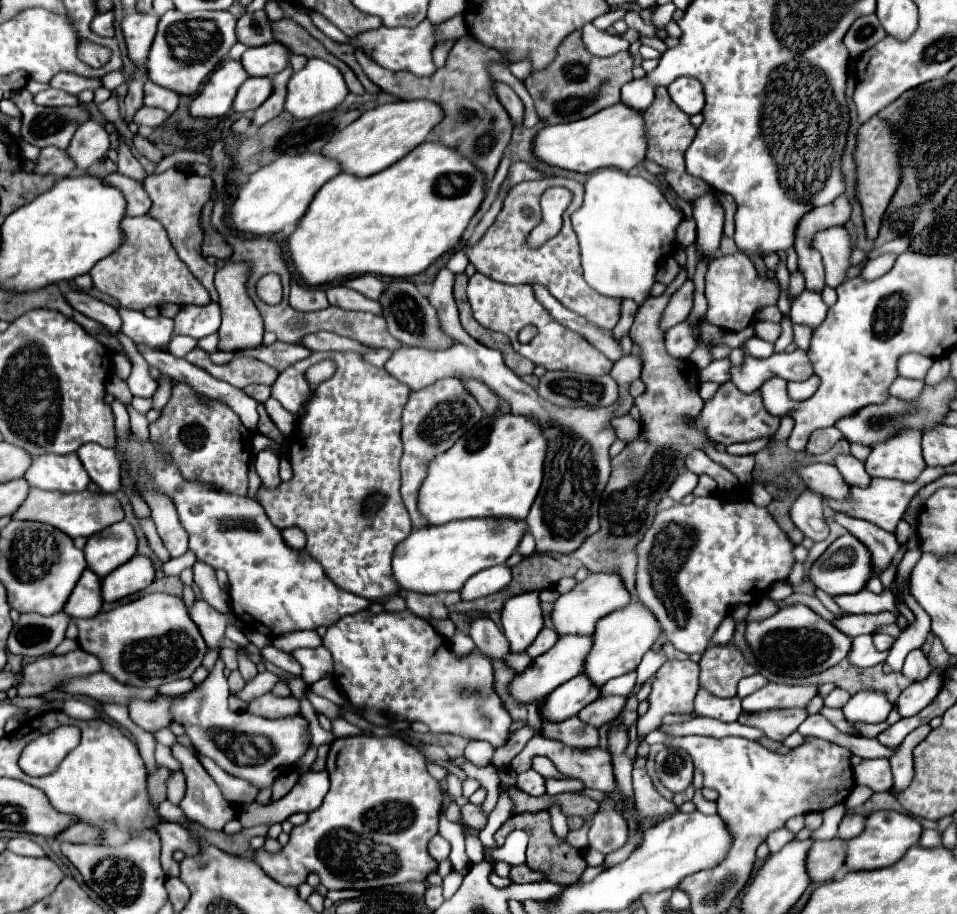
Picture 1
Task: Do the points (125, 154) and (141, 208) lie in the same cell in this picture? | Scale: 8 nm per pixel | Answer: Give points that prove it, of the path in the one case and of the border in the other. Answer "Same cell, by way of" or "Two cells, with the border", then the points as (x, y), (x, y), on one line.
Two cells, with the border (118, 172), (119, 174), (127, 176), (127, 178), (132, 178), (137, 182), (143, 183)

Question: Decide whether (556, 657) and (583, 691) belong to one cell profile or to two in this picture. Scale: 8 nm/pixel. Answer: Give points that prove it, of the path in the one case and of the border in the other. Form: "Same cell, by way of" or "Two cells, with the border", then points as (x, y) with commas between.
Two cells, with the border (539, 703), (544, 700), (544, 697), (553, 692), (557, 686), (561, 686), (561, 684), (582, 673)

